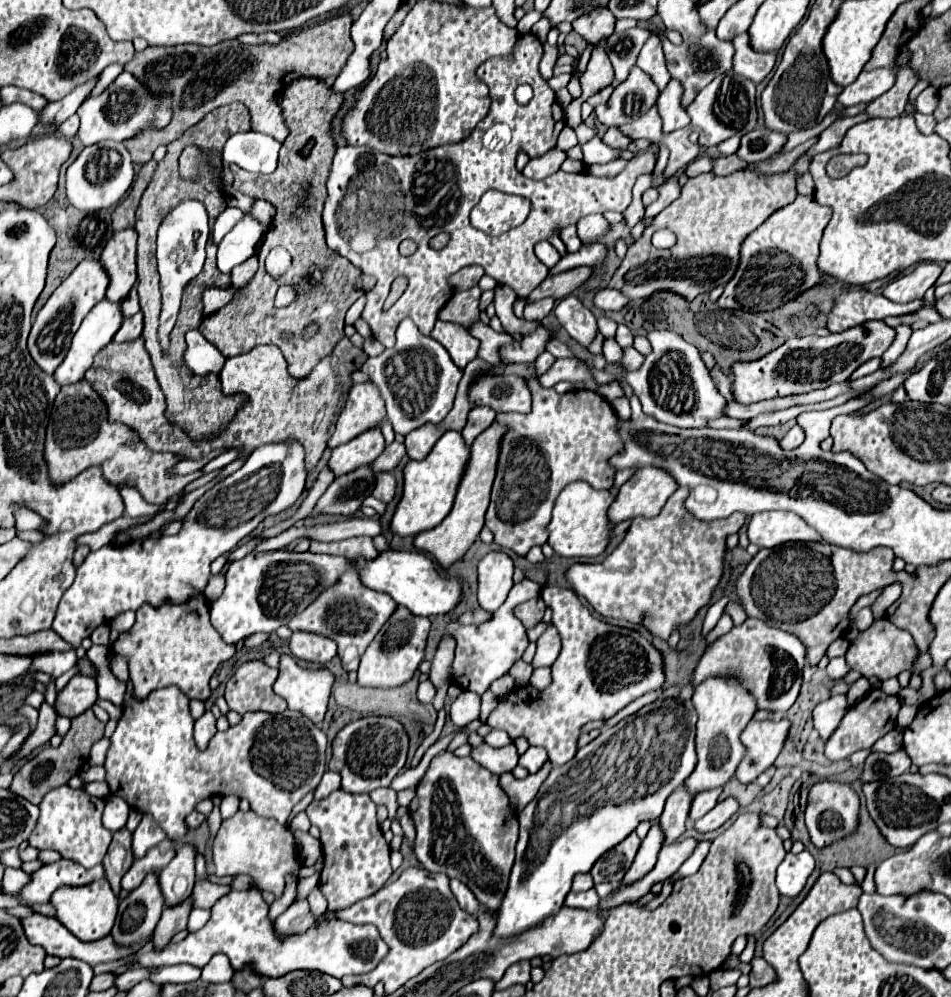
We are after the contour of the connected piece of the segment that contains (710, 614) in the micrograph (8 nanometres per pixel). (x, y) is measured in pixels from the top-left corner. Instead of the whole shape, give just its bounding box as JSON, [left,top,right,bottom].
[703,596,730,636]

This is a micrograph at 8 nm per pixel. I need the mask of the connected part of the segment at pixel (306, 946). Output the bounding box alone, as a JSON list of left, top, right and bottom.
[137,888,389,978]

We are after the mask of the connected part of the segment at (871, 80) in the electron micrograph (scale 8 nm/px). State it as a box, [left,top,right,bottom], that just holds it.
[839,68,895,106]

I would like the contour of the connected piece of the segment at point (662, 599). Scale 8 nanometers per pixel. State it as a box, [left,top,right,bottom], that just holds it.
[565,488,745,638]

